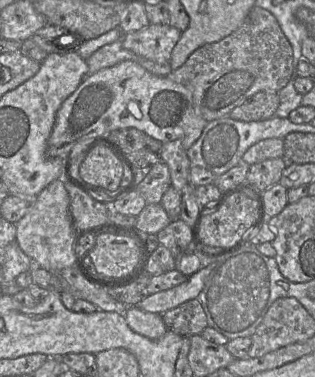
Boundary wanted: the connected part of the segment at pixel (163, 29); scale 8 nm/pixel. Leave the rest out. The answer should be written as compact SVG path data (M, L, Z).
M149 24L147 27L123 34L125 49L158 64L170 63L171 53L181 31L170 24Z

